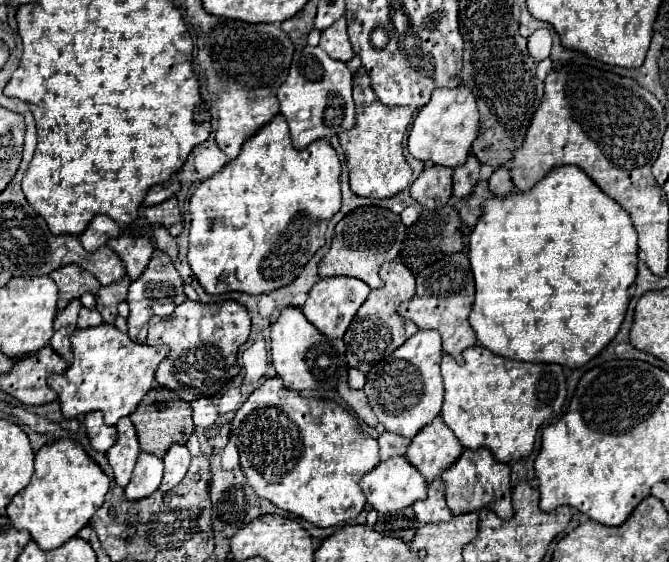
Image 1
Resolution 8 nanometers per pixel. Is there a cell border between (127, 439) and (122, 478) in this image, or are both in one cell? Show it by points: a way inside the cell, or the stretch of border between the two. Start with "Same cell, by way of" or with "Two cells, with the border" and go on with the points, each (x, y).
Same cell, by way of (135, 450)

